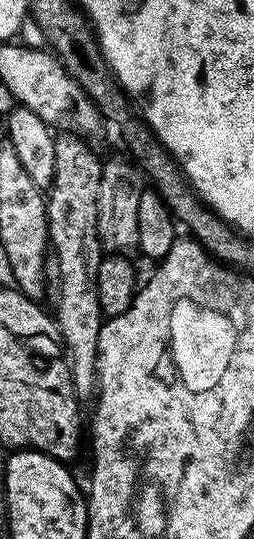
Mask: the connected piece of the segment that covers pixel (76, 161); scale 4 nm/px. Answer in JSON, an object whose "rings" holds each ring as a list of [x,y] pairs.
{"rings":[[[77,137],[66,138],[58,138],[53,144],[53,181],[47,188],[45,199],[51,248],[47,291],[53,294],[51,307],[77,309],[77,293],[87,293],[87,285],[95,282],[97,265],[103,258],[101,240],[97,238],[97,208],[103,194],[103,163],[97,160],[88,142]]]}

